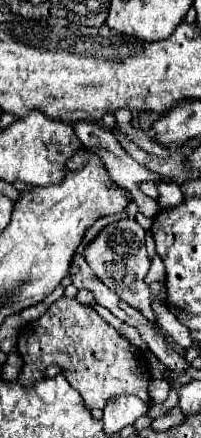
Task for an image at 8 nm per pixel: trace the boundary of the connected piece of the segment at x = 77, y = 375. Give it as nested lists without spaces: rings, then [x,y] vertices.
[[[60,297],[38,321],[26,323],[18,337],[18,351],[24,359],[18,381],[24,387],[40,381],[48,365],[62,365],[64,377],[82,395],[88,409],[104,409],[112,397],[120,395],[136,395],[146,403],[150,401],[150,369],[144,363],[138,347],[124,339],[92,307],[82,305],[76,299]]]

